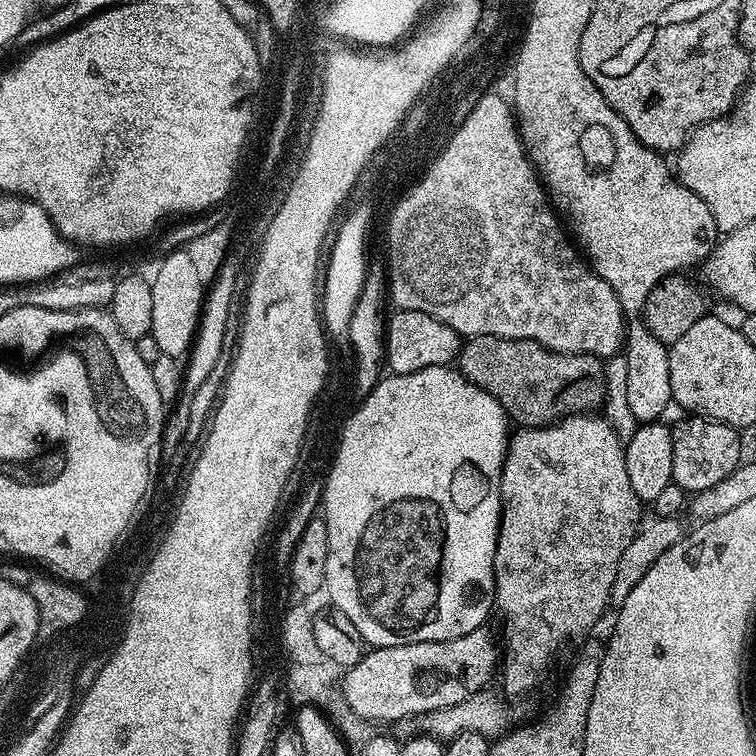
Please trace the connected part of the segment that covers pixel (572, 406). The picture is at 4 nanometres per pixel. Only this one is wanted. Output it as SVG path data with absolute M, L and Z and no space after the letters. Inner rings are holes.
M497 336L465 339L458 370L467 380L489 392L504 408L509 421L517 420L520 428L543 428L566 416L591 413L605 403L606 368L597 357L555 352L533 340Z

